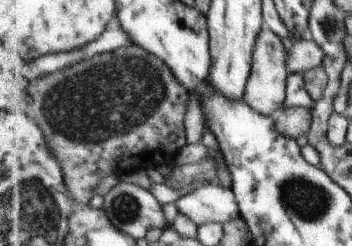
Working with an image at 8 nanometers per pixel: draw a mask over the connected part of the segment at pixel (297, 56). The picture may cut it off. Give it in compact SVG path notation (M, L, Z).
M301 37L288 48L289 73L303 75L306 71L323 65L324 57L324 49L313 38Z

